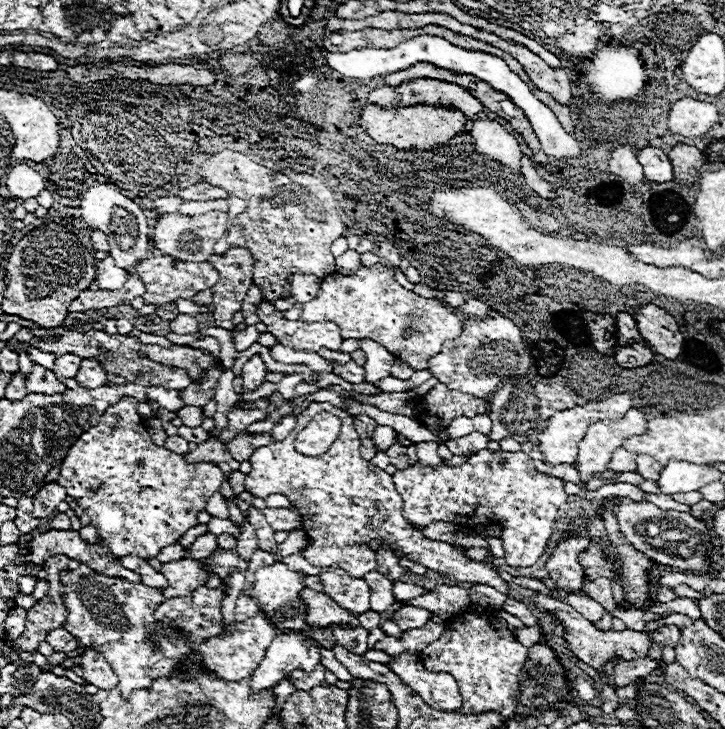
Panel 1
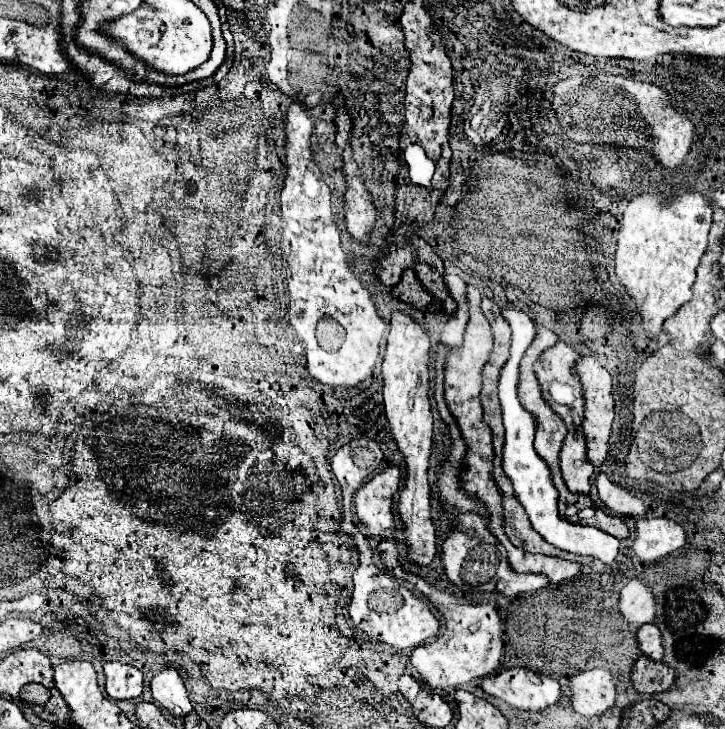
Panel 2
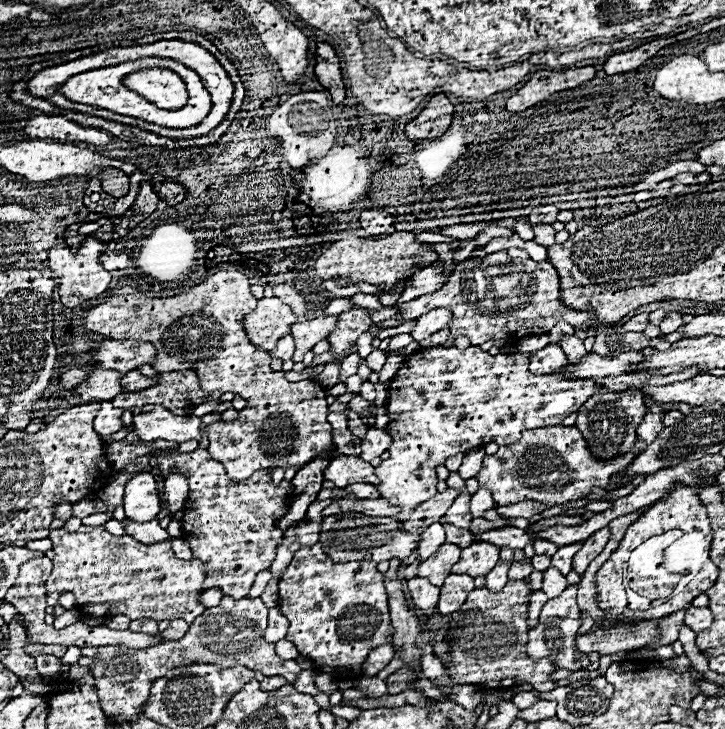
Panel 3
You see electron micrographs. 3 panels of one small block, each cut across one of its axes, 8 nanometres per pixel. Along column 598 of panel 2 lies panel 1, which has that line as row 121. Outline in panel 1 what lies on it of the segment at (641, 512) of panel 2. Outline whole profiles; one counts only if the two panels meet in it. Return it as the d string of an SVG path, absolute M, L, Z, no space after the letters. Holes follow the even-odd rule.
M486 116L478 118L474 120L472 126L472 138L474 146L478 148L476 150L478 154L494 158L512 170L520 170L520 158L522 158L520 144L514 138L514 134L510 134L502 124Z

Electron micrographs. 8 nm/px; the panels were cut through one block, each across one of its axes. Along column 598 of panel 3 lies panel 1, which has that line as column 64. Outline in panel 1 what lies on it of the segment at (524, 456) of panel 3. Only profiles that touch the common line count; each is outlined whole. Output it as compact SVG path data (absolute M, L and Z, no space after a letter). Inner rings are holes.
M128 398L110 406L100 422L92 426L84 436L80 436L80 440L76 440L76 444L68 450L56 482L66 488L68 496L72 496L80 508L84 508L84 512L92 520L92 526L98 530L104 544L112 548L114 556L140 556L144 560L150 560L156 558L162 548L178 542L190 528L198 524L198 512L202 512L208 498L218 492L220 484L224 482L224 474L216 464L184 464L182 454L174 454L152 444L144 428L144 420L136 412L136 408L138 400Z

